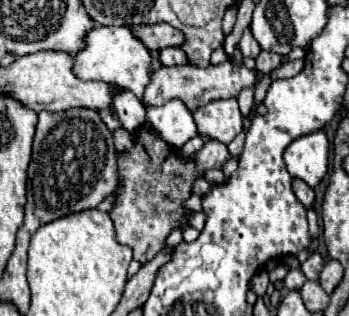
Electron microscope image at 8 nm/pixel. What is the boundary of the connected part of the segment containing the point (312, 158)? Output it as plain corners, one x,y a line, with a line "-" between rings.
323,131
297,137
283,153
283,161
291,177
303,179
309,187
316,187
327,173
329,141

